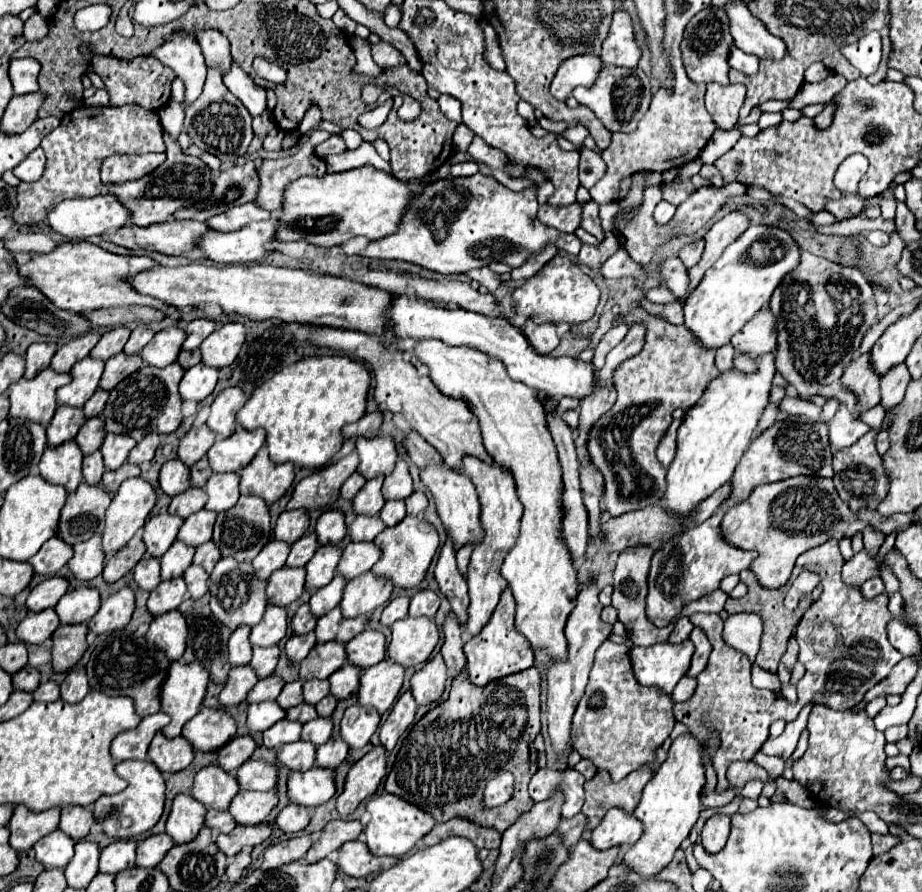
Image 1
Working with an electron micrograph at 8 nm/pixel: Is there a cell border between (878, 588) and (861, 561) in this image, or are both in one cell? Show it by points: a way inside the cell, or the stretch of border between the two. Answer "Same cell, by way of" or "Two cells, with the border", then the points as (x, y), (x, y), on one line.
Two cells, with the border (860, 587), (863, 585), (865, 581), (869, 580), (870, 578), (880, 576)

